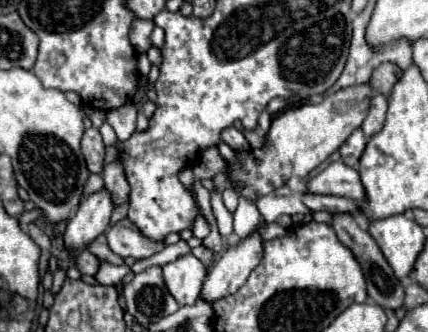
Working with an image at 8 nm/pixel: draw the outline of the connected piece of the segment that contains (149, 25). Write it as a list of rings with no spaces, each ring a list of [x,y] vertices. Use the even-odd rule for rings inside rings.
[[[134,19],[130,29],[130,43],[138,53],[146,53],[150,49],[150,33],[154,29],[154,21],[148,19]]]

